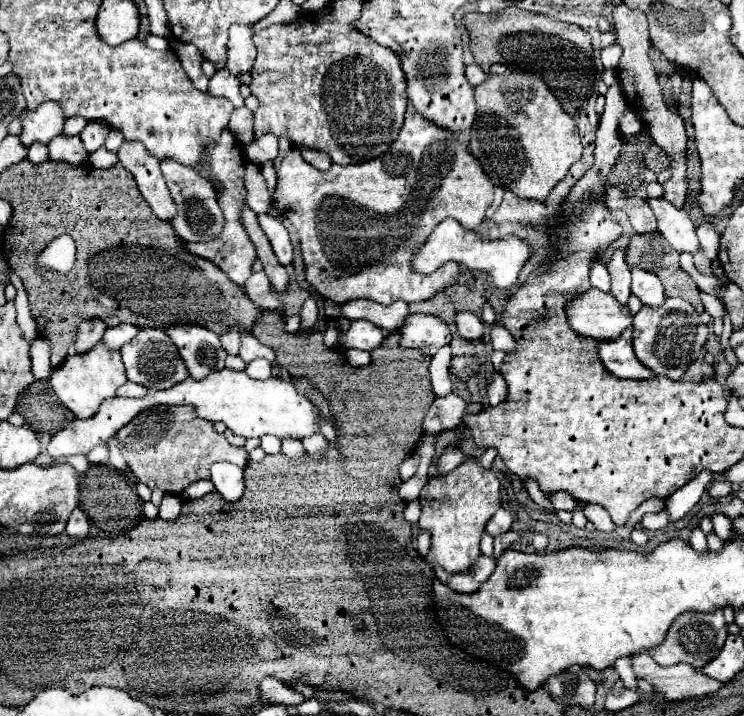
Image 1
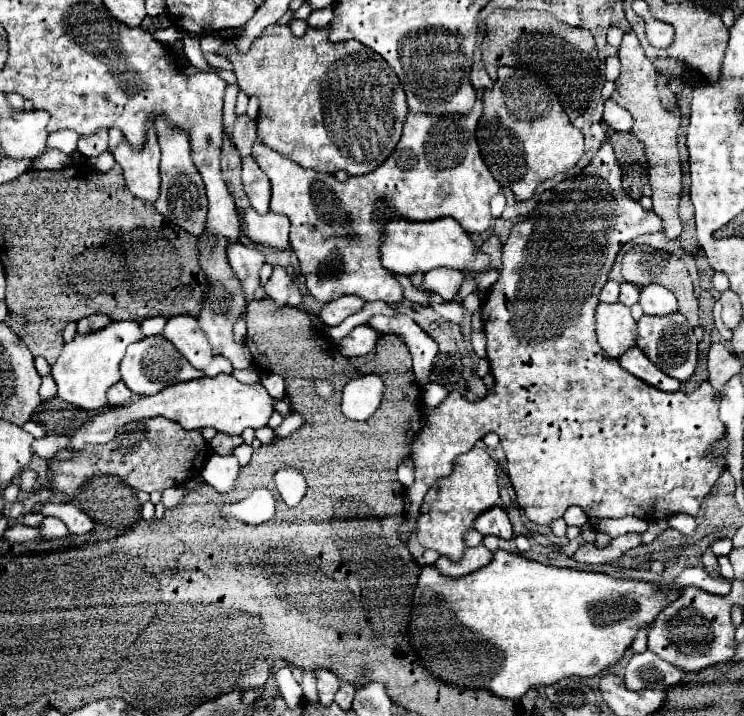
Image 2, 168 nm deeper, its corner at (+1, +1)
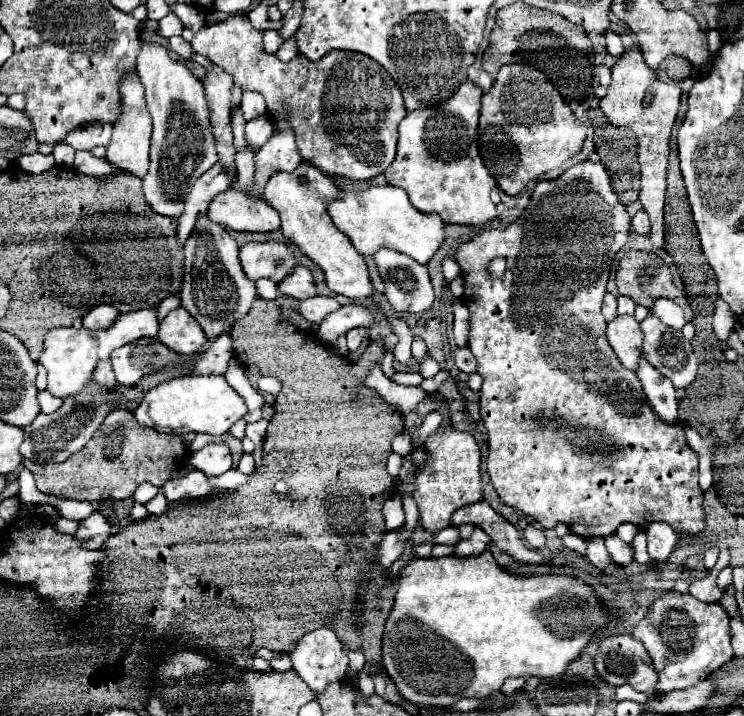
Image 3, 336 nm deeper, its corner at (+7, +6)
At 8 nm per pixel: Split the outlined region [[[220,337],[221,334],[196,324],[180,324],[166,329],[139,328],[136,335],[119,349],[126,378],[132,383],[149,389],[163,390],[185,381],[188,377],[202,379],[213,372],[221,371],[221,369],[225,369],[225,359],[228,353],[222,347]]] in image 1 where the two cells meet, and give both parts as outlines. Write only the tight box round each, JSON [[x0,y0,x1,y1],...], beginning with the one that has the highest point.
[[166,324,228,379],[119,328,188,390]]

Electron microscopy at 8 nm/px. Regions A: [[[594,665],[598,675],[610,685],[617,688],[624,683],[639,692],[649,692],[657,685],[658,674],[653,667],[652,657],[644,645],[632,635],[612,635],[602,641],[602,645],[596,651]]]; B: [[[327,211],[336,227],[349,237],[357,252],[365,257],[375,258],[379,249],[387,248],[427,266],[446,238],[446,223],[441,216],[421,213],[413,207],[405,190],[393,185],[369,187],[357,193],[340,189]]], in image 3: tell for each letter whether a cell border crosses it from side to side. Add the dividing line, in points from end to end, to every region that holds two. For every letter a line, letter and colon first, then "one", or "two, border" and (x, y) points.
A: one
B: one

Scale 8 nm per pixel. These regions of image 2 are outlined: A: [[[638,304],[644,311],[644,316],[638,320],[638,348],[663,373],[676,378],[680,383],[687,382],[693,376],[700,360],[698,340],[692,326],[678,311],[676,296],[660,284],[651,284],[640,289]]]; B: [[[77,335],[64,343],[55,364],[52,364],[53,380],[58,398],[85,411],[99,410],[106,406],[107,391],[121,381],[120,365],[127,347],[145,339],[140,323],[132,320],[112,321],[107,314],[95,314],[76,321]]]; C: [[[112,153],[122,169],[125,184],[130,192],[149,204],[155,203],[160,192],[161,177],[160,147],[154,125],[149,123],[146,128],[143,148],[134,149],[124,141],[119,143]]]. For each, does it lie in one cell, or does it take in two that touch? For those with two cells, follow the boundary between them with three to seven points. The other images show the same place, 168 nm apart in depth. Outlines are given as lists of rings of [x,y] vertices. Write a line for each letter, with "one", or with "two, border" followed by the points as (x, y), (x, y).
A: two, border (677, 311), (664, 315), (644, 315)
B: two, border (112, 321), (95, 331), (78, 333)
C: one

